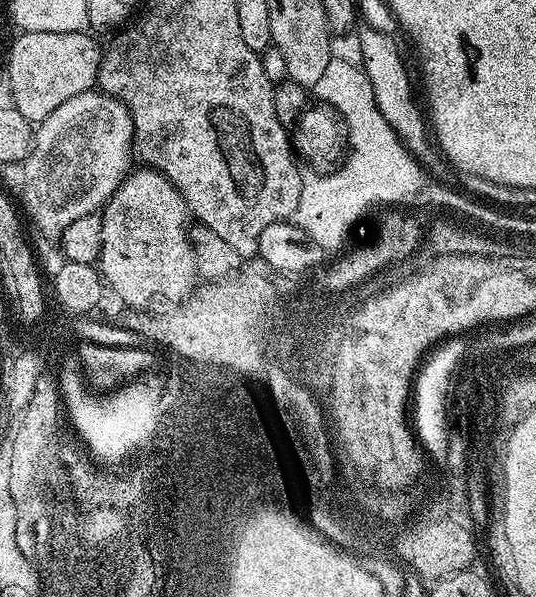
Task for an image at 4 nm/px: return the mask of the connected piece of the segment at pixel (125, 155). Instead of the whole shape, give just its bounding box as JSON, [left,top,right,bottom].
[21,90,135,241]

